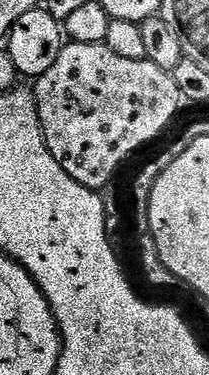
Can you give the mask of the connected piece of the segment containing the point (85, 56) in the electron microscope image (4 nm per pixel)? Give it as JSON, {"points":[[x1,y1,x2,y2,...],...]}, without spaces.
{"points":[[72,41,63,45,52,68,48,68,48,72,36,79,32,89,42,131,52,156,56,156,60,168,64,168,72,180,84,184,84,188,99,192,105,191,105,186,117,176,118,169,141,146,156,141,169,128,170,121,178,114,178,105,183,105,184,102,171,71,156,68,156,64,147,58,128,60,104,44,80,44]]}

